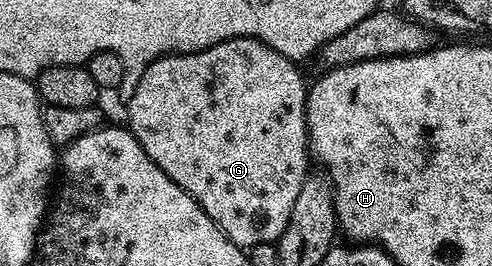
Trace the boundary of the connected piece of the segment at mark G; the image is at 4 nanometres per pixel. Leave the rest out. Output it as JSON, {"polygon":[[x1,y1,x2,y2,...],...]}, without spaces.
{"polygon":[[235,36,229,40,218,42,209,48,203,48,200,52,178,52,169,54,167,56,160,56,157,60,153,60,148,65,146,71,140,75,139,82,136,83,134,94,127,97,126,104,128,104,128,121,127,127,134,134,134,138,138,138,138,142,142,146,142,150,146,150,146,154,150,154,150,158,164,173,172,179,175,184,182,186,182,190,186,190,186,194,190,194,190,198,194,198,194,202,198,202,198,206,202,206,202,210,206,210,206,214,213,220,213,222,226,233,229,238,235,242,240,248,250,250,259,244,276,244,280,239,282,230,286,230,286,222,290,222,290,210,294,210,294,201,298,199,298,190,302,190,302,182,304,177,309,175,310,168,308,168,308,160,310,164,310,153,308,151,308,89,309,85,304,84,304,76,299,72,297,65,293,61,288,60,282,54,278,54,278,50,274,50,270,46,266,46,260,40,256,40,252,36]]}

